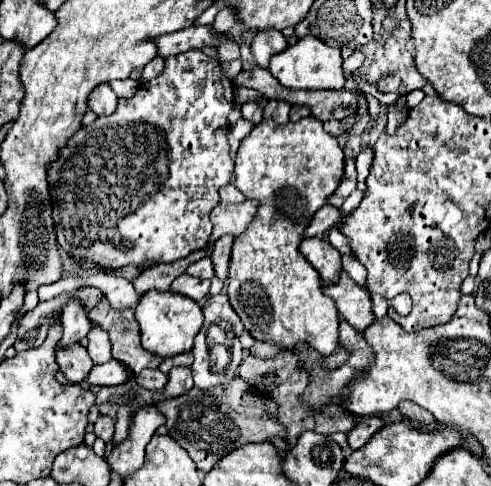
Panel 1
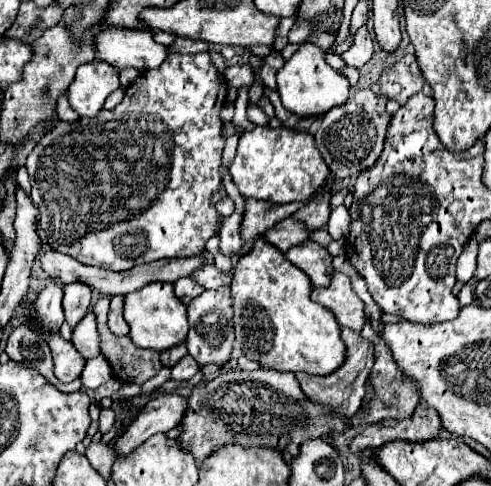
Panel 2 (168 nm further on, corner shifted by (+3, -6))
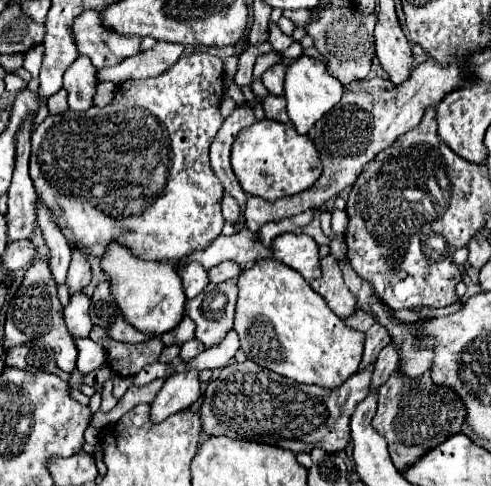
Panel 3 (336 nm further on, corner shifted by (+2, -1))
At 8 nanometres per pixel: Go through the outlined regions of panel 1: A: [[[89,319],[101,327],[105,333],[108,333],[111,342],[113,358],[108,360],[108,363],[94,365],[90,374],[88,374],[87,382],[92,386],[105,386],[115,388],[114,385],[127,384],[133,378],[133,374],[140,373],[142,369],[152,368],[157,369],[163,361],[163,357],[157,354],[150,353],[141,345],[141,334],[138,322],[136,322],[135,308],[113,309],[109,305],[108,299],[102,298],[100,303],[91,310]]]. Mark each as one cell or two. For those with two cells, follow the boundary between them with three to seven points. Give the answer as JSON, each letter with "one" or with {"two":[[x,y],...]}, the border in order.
{"A":{"two":[[112,358],[118,360],[132,374]]}}

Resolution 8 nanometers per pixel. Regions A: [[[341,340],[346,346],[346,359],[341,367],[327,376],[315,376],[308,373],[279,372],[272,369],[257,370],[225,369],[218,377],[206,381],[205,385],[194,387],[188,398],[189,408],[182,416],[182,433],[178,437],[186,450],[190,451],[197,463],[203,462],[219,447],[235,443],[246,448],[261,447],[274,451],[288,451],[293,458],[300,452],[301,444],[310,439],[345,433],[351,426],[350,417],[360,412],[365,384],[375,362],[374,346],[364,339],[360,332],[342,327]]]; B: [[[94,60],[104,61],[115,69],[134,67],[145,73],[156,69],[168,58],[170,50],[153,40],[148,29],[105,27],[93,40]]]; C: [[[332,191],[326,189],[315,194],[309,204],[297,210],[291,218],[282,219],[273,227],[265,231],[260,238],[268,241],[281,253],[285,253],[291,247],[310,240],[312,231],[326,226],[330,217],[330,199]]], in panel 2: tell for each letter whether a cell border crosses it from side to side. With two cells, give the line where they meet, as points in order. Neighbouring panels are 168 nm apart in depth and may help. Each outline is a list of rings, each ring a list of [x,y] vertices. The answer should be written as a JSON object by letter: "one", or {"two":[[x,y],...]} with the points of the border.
{"A":{"two":[[295,374],[300,388],[309,398],[314,402],[330,405],[349,418]]},"B":"one","C":{"two":[[289,218],[301,221],[311,232]]}}

